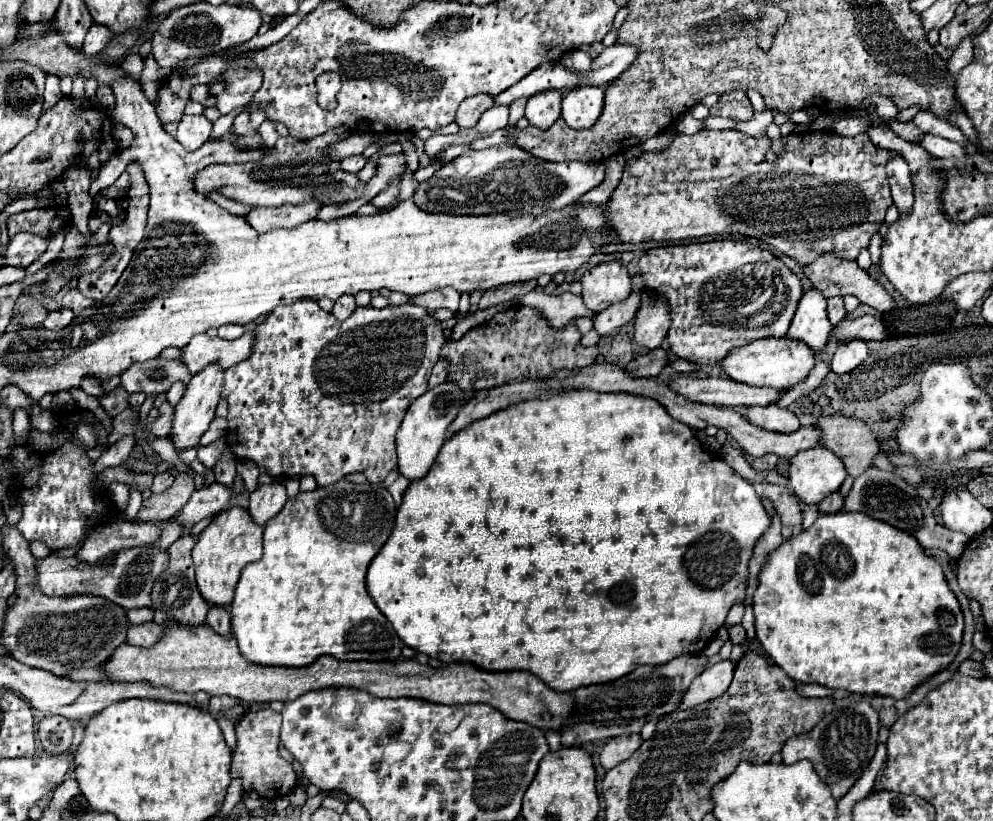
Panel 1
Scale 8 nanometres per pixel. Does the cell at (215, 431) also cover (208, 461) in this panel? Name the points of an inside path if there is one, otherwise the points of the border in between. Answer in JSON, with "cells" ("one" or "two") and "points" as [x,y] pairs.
{"cells":"two","points":[[199,445],[208,446],[208,444],[212,444],[212,442],[215,442],[217,439],[225,437]]}

